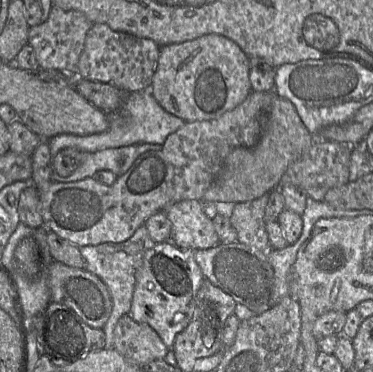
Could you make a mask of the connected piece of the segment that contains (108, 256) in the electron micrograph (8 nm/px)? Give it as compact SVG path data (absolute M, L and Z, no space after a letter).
M142 225L126 241L121 243L103 243L96 246L79 247L80 253L85 261L85 270L93 273L106 285L113 307L109 319L102 328L105 337L105 349L114 349L114 328L118 320L129 314L135 285L135 272L139 267L145 250L156 244L151 244L147 228Z

